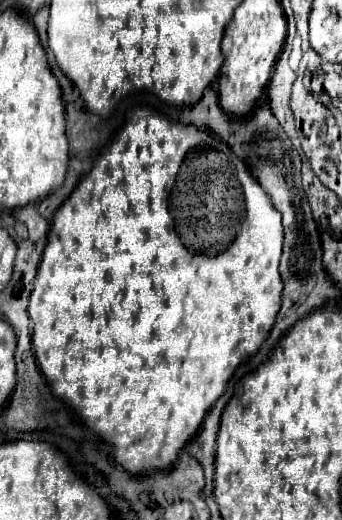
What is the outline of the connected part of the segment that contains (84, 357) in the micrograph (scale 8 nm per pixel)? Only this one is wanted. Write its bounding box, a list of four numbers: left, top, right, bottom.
[28,113,284,473]

